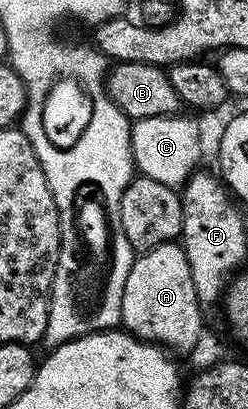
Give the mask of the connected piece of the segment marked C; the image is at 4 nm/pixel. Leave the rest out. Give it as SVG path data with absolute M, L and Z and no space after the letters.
M183 114L136 119L130 129L134 167L142 177L158 180L173 189L182 187L198 169L201 156L201 130Z

